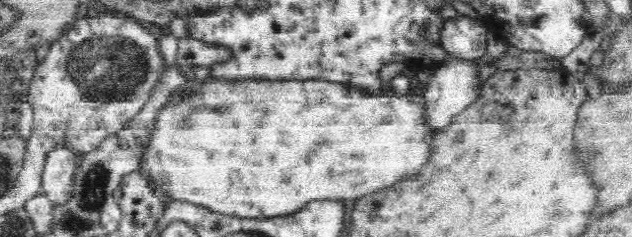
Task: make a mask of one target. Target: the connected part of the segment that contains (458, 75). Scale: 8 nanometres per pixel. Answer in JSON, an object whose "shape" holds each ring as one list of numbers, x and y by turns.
{"shape":[[447,58,438,67,431,69,430,80,426,85,420,85,422,94,422,117,428,129,436,131,453,122,454,116,461,113,470,102,478,96,480,84,477,83,479,67,472,60]]}

